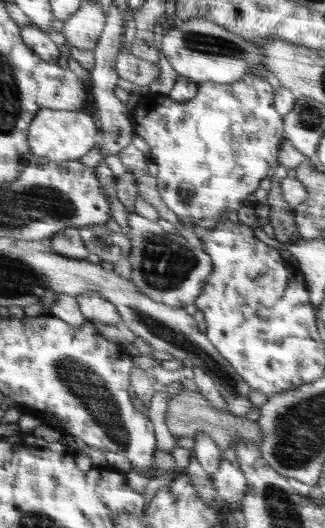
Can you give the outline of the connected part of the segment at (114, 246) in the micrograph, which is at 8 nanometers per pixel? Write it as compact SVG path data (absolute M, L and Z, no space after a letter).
M104 224L81 227L79 234L89 253L98 255L101 260L115 264L120 259L126 259L130 253L130 240L123 233L114 232Z

